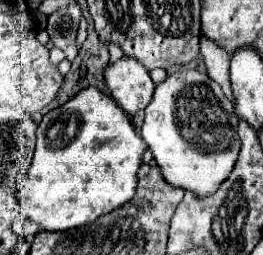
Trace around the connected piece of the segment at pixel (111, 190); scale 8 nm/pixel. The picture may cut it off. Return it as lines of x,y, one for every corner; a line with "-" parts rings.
88,87
88,89
80,91
76,97
72,97
72,99
70,99
68,103
64,103
62,107
46,113
46,115
42,117
40,125
38,125
38,131
36,131
36,151
34,151
34,157
32,157
30,167
26,169
24,177
18,181
18,191
16,191
18,201
20,201
20,207
22,207
22,215
24,215
28,221
38,223
40,229
44,229
44,231
68,231
68,229
74,229
74,227
80,227
80,225
86,225
86,223
96,221
98,217
102,217
102,215
106,215
106,213
122,207
124,203
128,203
128,201
134,197
136,183
138,183
136,173
138,173
138,167
140,167
140,163
142,163
140,157
142,157
144,151
146,151
146,143
136,135
136,131
134,131
134,127
132,127
132,119
128,119
128,117
124,115
124,111
120,111
118,103
116,103
112,97
104,95
104,93
102,93
100,89
96,89
96,87

